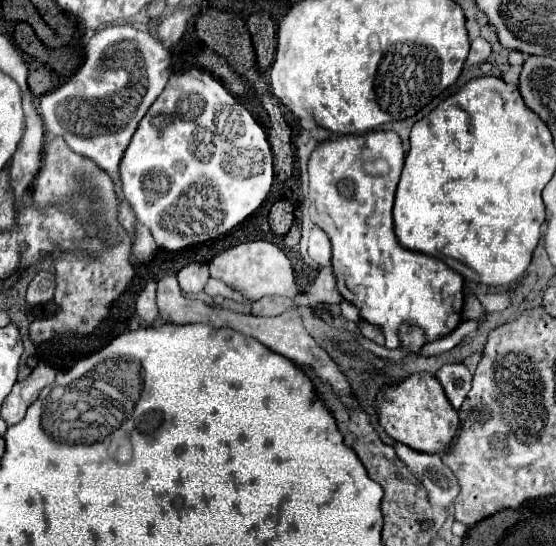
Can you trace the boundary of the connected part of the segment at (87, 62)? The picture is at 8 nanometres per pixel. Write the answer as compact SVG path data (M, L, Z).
M129 24L107 26L107 28L99 30L85 44L83 62L77 68L77 72L61 88L45 94L41 98L41 104L39 104L39 114L41 114L43 124L49 132L53 132L55 136L65 138L65 142L69 144L69 148L73 152L93 158L103 170L107 170L111 174L111 178L115 180L115 186L117 186L117 196L121 200L119 220L121 220L123 228L129 232L129 236L133 234L135 216L133 216L133 212L131 212L131 208L129 208L129 204L127 204L127 200L123 198L123 192L121 192L119 162L121 162L121 156L123 156L133 132L137 130L139 120L145 116L149 106L163 92L169 76L171 76L171 54L155 36L151 36L147 32L141 32L141 30L135 30Z

